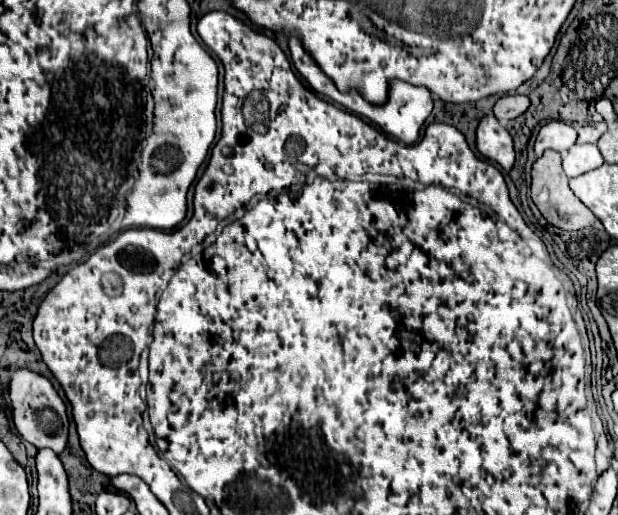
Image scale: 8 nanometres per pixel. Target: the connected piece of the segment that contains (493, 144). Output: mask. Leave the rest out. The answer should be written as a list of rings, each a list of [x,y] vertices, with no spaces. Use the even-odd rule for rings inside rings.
[[[493,115],[483,117],[477,127],[477,149],[483,157],[487,157],[489,161],[495,161],[505,171],[511,171],[515,165],[513,139]]]

